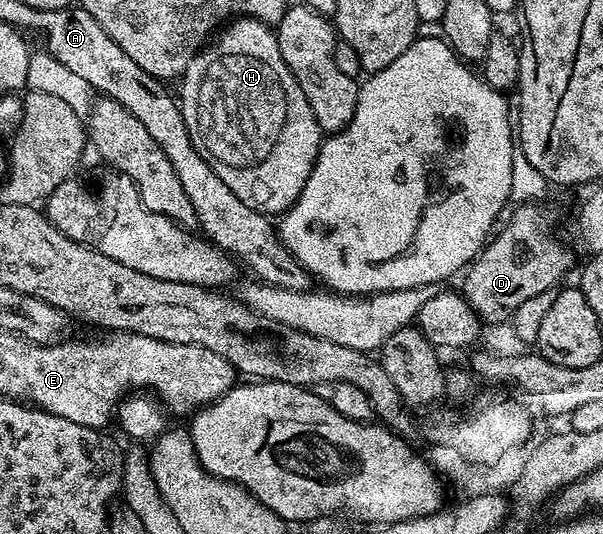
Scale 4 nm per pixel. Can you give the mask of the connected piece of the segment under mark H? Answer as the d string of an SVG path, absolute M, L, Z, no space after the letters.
M233 19L207 47L197 52L178 85L180 113L184 115L198 154L206 158L210 170L214 170L246 206L269 218L287 212L302 194L306 178L310 178L314 170L322 133L310 102L306 102L306 94L302 94L302 86L298 86L298 78L294 78L290 66L282 60L275 31L260 20Z

